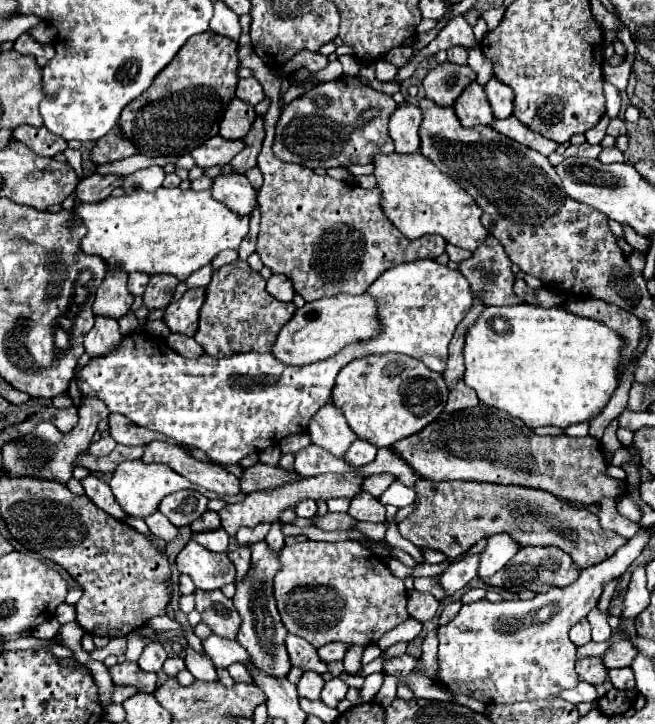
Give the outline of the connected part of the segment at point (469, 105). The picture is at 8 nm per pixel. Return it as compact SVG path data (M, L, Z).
M472 82L468 88L464 88L460 98L454 102L454 110L464 128L490 124L494 120L492 108L488 108L488 96L484 96L484 86L478 82Z

